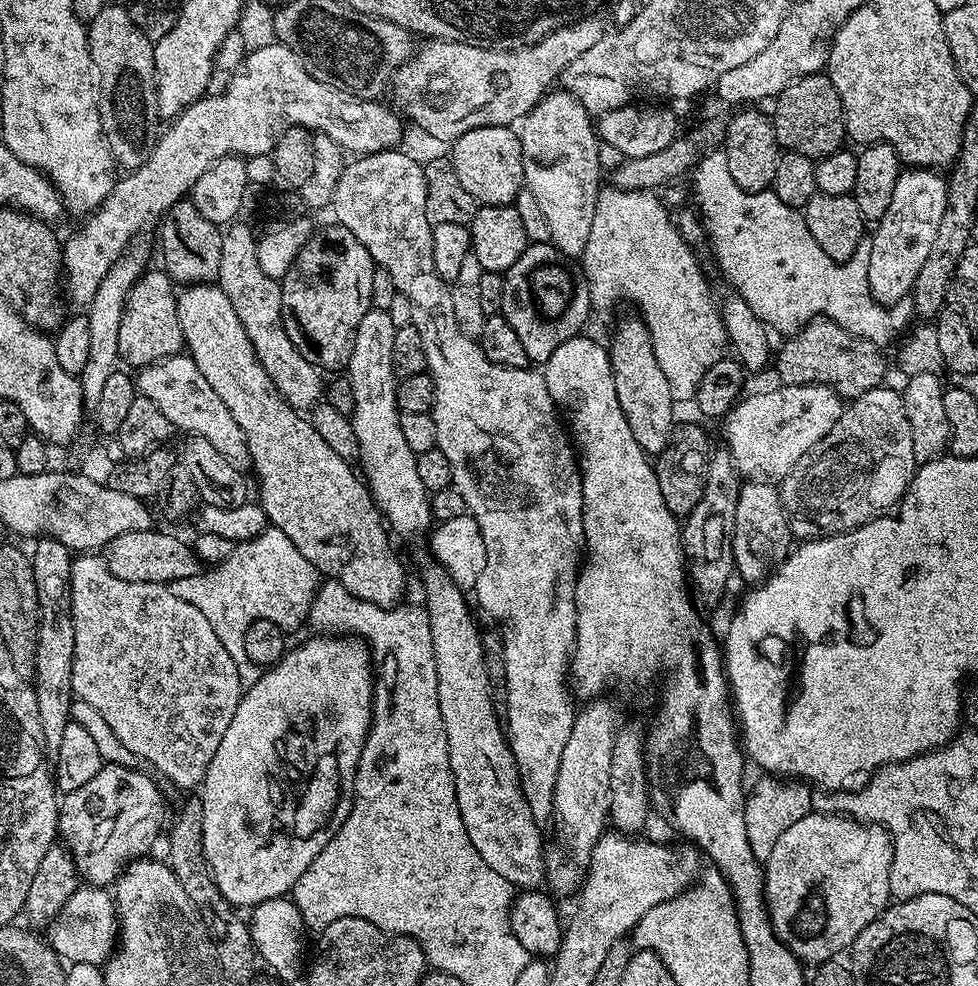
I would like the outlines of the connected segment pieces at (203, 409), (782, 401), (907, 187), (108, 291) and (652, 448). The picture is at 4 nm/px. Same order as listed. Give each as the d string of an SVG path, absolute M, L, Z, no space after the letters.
M181 354L156 364L147 364L139 369L135 384L139 395L154 402L154 406L158 406L158 410L170 418L173 429L180 431L181 428L184 434L206 438L231 466L244 470L251 465L252 459L248 453L246 434L242 434L242 426L234 422L234 414L230 414L226 402L218 398L215 390L210 390L210 382L206 382L202 370L194 366L191 356Z
M785 384L773 392L745 395L723 417L726 449L737 473L748 480L779 482L838 422L846 404L824 384Z
M909 167L901 171L898 182L894 182L890 206L886 206L886 214L875 221L876 233L870 236L868 289L880 304L896 304L911 293L916 276L922 270L922 262L926 262L926 254L930 254L930 246L942 223L947 189L947 179L931 168Z
M129 247L128 251L118 258L118 262L110 266L106 278L102 278L102 286L98 286L98 294L94 294L92 301L86 305L86 315L90 322L90 355L78 377L84 403L88 406L95 406L98 403L105 381L108 381L110 374L114 374L121 363L118 350L118 326L122 322L126 298L134 282L138 282L138 278L149 267L147 250L136 247Z
M635 319L624 320L617 326L612 344L607 345L608 357L614 374L614 390L618 394L622 414L626 414L626 423L634 433L638 446L642 446L649 457L655 458L674 435L674 401L670 394L670 382L666 382L666 374L662 374L662 366L658 366L648 327L643 319Z

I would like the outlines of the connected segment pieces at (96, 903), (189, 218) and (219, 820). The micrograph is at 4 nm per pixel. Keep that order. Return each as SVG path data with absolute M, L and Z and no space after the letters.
M81 886L62 906L50 925L50 943L61 961L69 965L94 964L103 966L108 963L118 947L120 921L116 915L116 901L113 893L104 886Z
M185 198L170 206L159 221L160 228L160 256L164 259L163 271L177 285L191 286L194 284L211 284L219 281L222 266L222 238L223 231L217 225L210 223L202 214L198 214L198 206L192 204L191 199Z
M316 634L313 637L313 640L308 640L297 648L289 647L280 661L261 671L258 680L247 685L238 702L238 710L234 710L234 718L230 718L230 726L226 726L226 734L222 734L222 742L218 742L214 758L210 758L204 783L198 789L198 797L202 804L202 841L205 846L206 862L218 890L222 892L222 897L237 910L251 910L270 898L287 897L298 878L306 874L310 862L314 862L314 858L322 854L322 846L326 846L326 842L330 842L334 834L338 834L342 822L346 822L346 814L350 814L352 809L352 791L356 781L352 777L352 770L358 766L362 746L368 737L368 728L372 724L372 658L363 639L349 638L344 634Z

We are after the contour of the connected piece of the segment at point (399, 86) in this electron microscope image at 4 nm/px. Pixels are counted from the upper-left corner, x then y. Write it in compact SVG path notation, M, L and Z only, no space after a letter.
M596 14L586 16L530 46L512 48L509 52L457 40L429 39L397 68L390 96L396 99L395 107L409 121L412 119L426 135L436 140L454 142L462 134L482 126L515 125L559 81L574 58L586 54L594 42L606 35L606 27L598 17Z

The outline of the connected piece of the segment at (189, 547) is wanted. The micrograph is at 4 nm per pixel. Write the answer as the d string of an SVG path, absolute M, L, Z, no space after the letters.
M138 530L130 534L118 534L102 550L102 555L110 574L126 582L146 582L147 584L167 584L172 579L185 578L202 571L202 561L193 552L193 545L187 540L179 540L168 532Z

